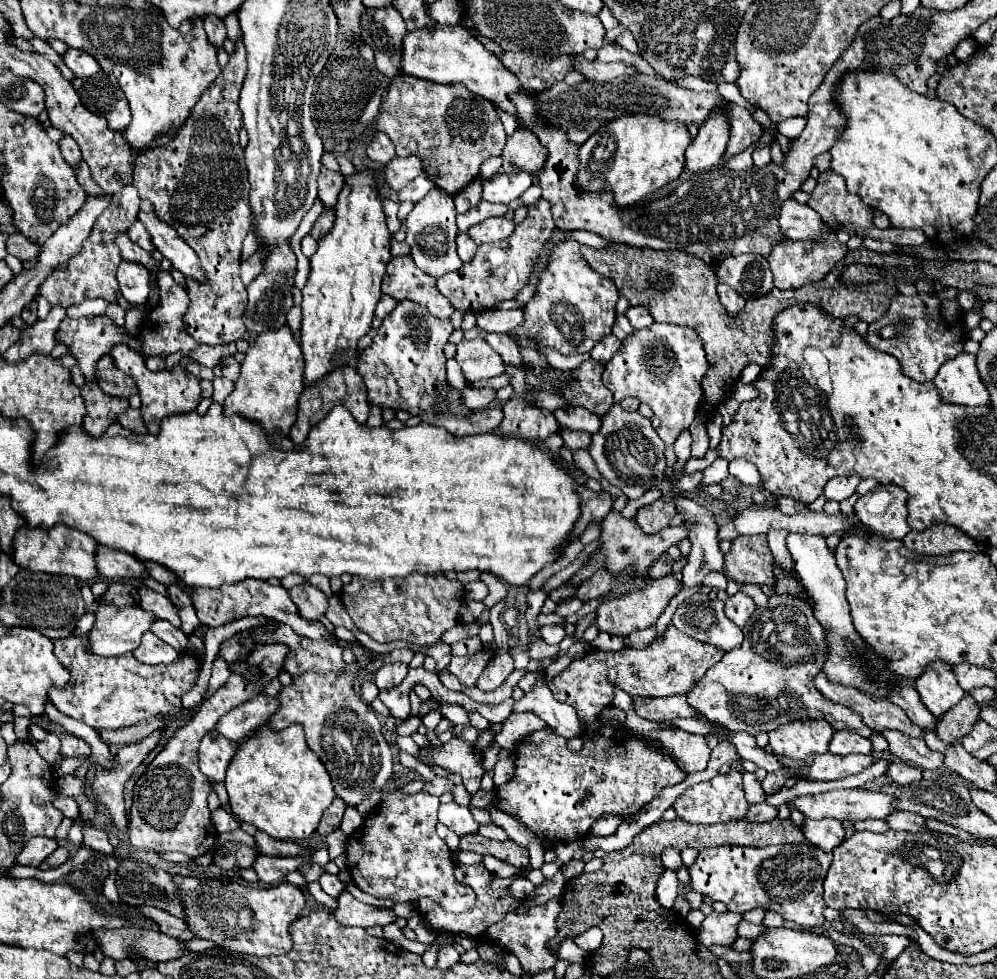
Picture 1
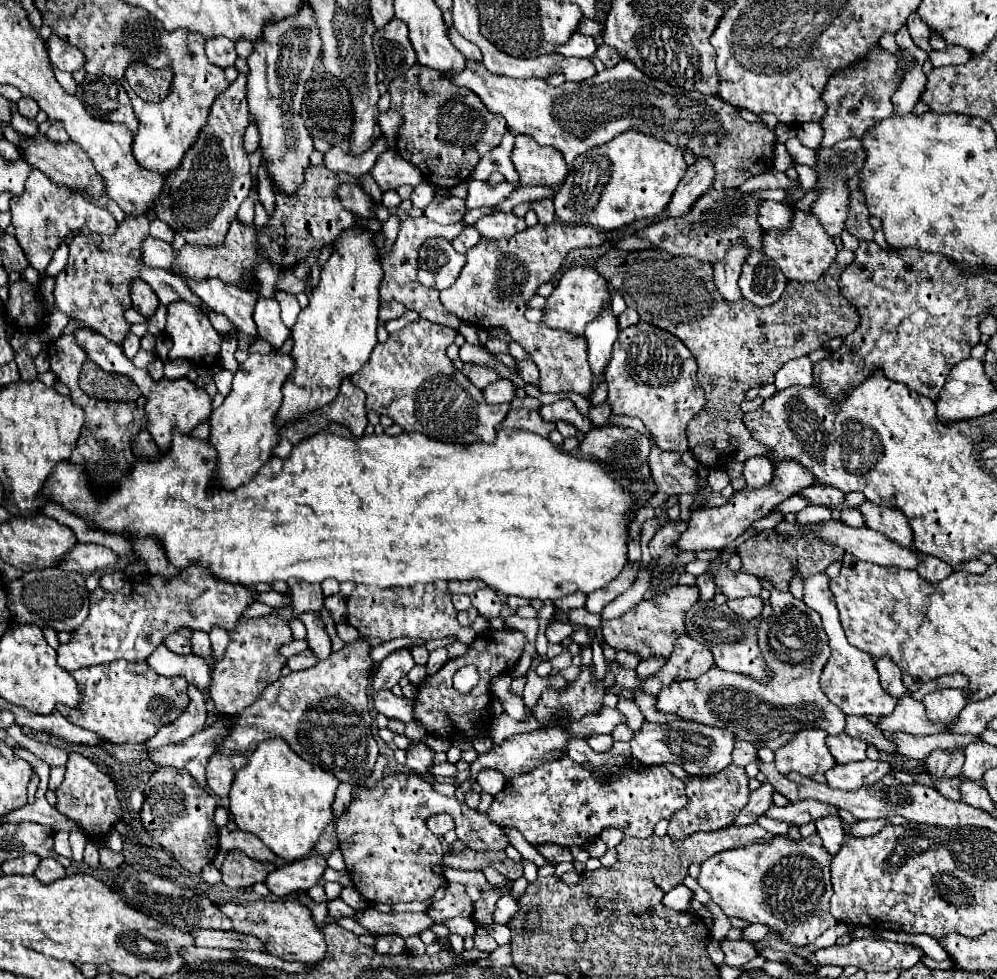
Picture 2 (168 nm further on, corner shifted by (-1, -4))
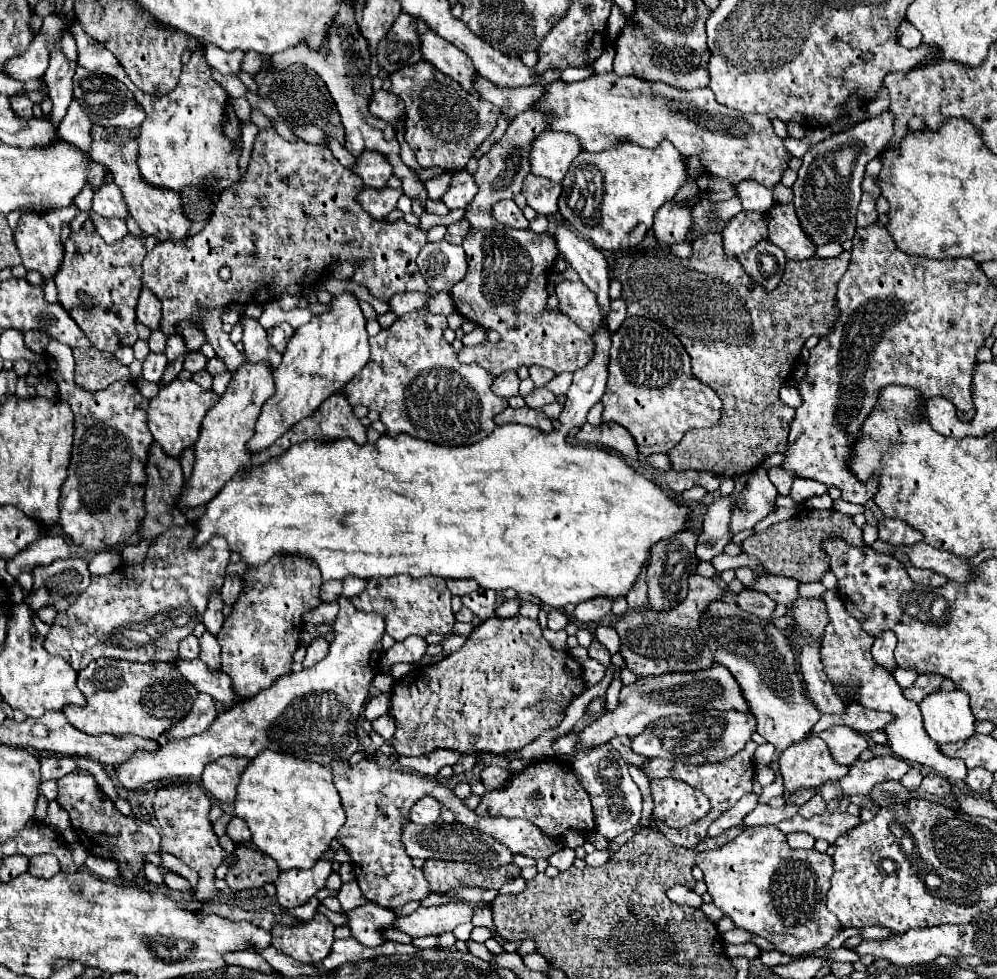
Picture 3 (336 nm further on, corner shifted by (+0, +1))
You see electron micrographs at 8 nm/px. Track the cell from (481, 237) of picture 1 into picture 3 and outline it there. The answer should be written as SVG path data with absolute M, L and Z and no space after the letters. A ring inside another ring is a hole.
M498 201L492 209L492 217L506 227L514 227L514 229L528 227L528 219L524 217L522 209L518 209L518 205L514 201Z

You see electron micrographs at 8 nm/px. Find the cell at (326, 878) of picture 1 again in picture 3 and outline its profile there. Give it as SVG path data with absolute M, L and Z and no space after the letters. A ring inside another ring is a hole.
M364 903L352 911L344 913L348 927L352 929L354 939L358 939L360 943L368 945L368 947L376 947L380 943L384 943L382 939L382 929L392 927L394 923L394 911L374 905L374 903Z

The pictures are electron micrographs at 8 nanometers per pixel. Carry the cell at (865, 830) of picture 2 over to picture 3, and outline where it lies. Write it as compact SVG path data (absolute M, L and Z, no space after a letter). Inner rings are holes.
M834 811L834 813L824 813L824 815L814 815L810 819L794 815L794 819L784 819L778 829L782 833L792 833L792 831L804 831L816 839L826 839L828 843L834 843L840 835L846 831L858 827L862 823L860 817L850 815L846 811Z

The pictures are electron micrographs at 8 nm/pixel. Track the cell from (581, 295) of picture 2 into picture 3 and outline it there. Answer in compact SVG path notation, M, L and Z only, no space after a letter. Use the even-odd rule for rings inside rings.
M560 281L556 285L560 313L570 317L580 329L592 333L602 319L596 295L582 281Z

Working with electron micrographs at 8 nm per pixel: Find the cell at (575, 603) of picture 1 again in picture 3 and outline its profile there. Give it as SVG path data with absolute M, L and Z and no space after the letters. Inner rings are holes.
M598 625L594 629L594 637L610 651L610 653L616 653L618 647L620 647L620 639L618 639L618 633L612 629L612 627L604 627L604 625Z

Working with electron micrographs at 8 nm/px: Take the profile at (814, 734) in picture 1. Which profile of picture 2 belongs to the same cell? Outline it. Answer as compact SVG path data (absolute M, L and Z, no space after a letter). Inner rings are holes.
M803 730L783 748L775 750L775 766L779 774L787 776L789 772L799 772L805 778L811 778L815 772L827 772L835 766L835 758L825 744L827 734L823 730Z

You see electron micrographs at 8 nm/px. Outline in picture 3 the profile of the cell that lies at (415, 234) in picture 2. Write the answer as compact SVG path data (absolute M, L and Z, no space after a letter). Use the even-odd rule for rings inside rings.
M272 127L264 129L258 133L256 137L256 143L254 143L254 151L252 151L252 161L248 165L248 173L242 177L242 181L236 181L234 185L230 185L230 189L226 189L226 193L220 195L218 203L216 203L216 209L214 209L214 215L212 215L212 221L208 221L208 225L194 237L190 237L190 249L186 245L186 239L182 241L162 241L158 243L150 253L146 253L144 261L142 261L142 271L144 271L144 277L142 277L142 283L144 287L152 289L154 295L160 299L162 303L162 321L160 321L160 331L164 335L172 335L176 333L176 323L182 321L182 319L194 319L198 321L200 325L200 319L198 319L198 307L222 307L222 305L228 305L228 303L258 303L258 305L264 305L276 297L280 297L282 293L302 293L304 289L308 289L312 285L312 277L314 277L314 285L320 281L322 275L326 275L328 271L334 269L334 263L336 261L362 261L362 269L356 269L354 273L354 281L362 283L374 297L378 297L380 301L388 301L394 293L402 293L402 291L424 291L428 293L430 287L426 285L424 277L420 275L420 269L416 267L416 257L420 253L420 249L426 245L426 231L422 231L418 225L410 225L406 221L394 221L394 223L384 223L384 221L374 221L372 217L366 217L366 211L356 203L356 193L362 189L362 179L360 177L354 177L354 173L350 173L350 169L342 167L338 163L338 159L332 155L332 151L328 147L322 147L322 145L314 145L314 143L306 143L306 141L300 141L296 145L292 143L286 143ZM222 265L228 265L232 275L228 281L222 281L218 277L218 271Z

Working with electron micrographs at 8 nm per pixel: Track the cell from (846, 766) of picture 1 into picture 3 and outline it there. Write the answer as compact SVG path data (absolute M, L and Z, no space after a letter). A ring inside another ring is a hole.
M880 755L872 757L870 761L856 759L850 765L846 777L842 777L840 785L848 795L868 795L868 791L882 781L888 779L902 779L902 775L910 769L906 761L894 755Z

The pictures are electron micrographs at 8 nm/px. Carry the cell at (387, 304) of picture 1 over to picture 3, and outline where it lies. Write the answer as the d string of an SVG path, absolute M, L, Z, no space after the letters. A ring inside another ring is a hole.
M414 291L412 293L396 293L388 301L388 305L396 317L402 317L414 309L422 309L428 299L430 299L430 295L426 295L426 293L414 293Z

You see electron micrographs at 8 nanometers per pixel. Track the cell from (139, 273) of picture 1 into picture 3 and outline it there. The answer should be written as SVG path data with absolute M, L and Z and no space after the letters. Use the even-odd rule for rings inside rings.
M142 289L138 297L136 319L144 323L148 329L158 329L160 325L160 301L150 293L150 289Z

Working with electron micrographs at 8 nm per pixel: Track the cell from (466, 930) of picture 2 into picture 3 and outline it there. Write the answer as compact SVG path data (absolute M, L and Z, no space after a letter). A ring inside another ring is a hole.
M448 903L438 907L418 907L408 917L398 917L398 929L410 937L424 935L440 935L446 931L454 931L456 925L468 923L472 919L472 909L462 903Z

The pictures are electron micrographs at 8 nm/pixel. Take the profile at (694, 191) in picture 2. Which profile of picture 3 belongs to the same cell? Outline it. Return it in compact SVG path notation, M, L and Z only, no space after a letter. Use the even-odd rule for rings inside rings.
M676 199L666 201L654 215L654 237L660 247L670 247L686 239L688 227L692 225L692 205L678 203Z

